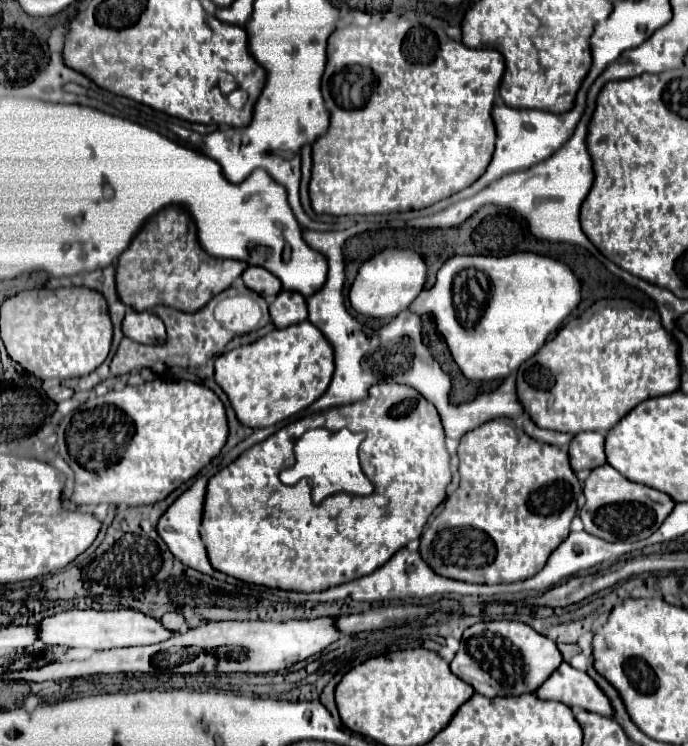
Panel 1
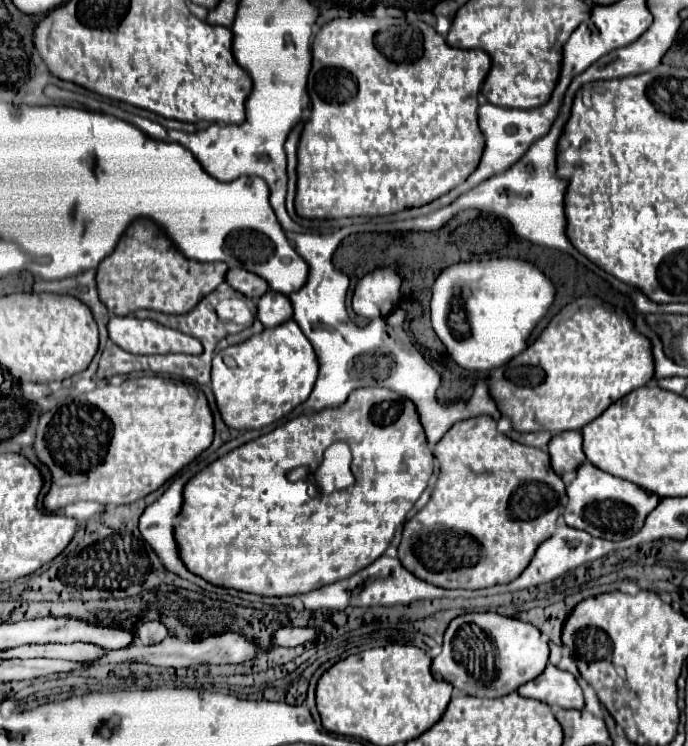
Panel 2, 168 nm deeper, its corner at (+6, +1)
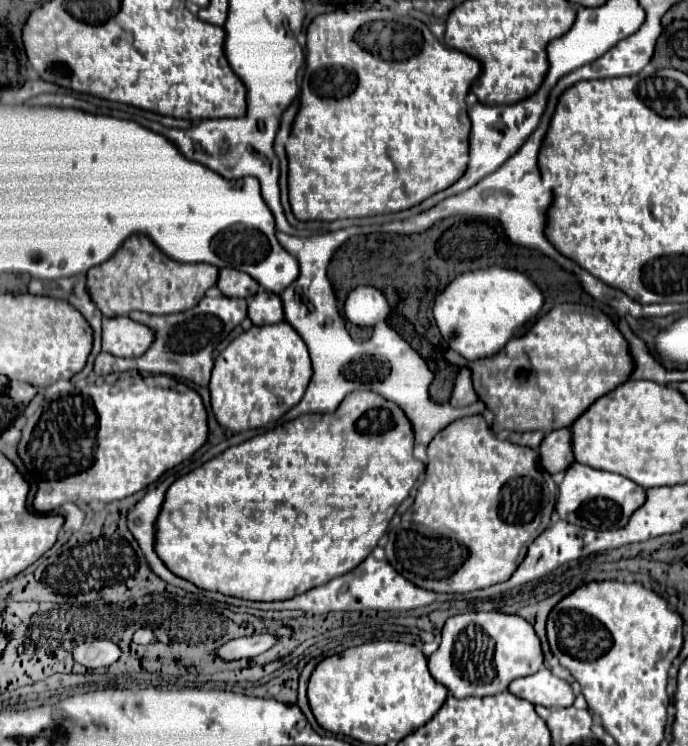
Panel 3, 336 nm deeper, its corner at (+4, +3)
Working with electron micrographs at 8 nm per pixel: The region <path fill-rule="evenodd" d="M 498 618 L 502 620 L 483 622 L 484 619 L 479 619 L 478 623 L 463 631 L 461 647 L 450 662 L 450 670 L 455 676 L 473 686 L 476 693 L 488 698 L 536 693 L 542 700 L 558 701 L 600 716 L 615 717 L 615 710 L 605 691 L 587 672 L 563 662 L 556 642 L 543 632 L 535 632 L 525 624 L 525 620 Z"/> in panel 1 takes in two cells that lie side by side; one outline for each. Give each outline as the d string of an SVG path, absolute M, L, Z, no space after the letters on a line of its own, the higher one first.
M498 618L502 620L483 622L484 619L479 619L478 623L463 631L461 647L450 662L451 672L473 686L476 693L488 698L536 693L541 684L563 663L556 642L543 632L535 632L525 624L525 620Z
M568 662L541 684L536 691L542 700L553 700L570 707L581 707L588 712L608 718L615 717L615 710L605 691L587 672L573 668Z

